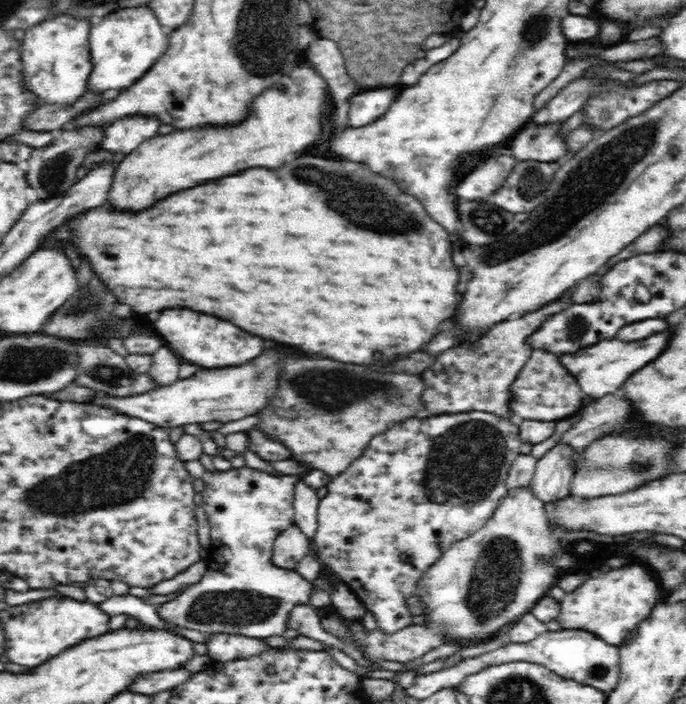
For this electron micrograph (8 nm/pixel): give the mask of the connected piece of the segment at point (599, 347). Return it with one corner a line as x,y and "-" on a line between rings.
658,334
658,336
636,340
636,342
608,338
608,340
596,342
592,346
584,346
574,352
564,352
558,356
558,362
578,380
577,383
586,394
592,394
592,397
599,399
606,392
616,392
620,384
626,380
626,376
638,370
640,366
644,366
646,362
650,362
650,358
654,358
658,350
662,350
664,344
666,344
666,334

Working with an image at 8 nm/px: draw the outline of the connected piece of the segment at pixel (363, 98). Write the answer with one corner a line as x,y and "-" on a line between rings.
375,88
360,90
354,94
348,104
348,126
360,128
381,118
397,97
399,88

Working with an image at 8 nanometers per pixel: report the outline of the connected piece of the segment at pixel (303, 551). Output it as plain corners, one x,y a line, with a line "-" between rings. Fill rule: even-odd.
296,524
283,530
274,542
274,563
296,572
296,566
309,553
309,539

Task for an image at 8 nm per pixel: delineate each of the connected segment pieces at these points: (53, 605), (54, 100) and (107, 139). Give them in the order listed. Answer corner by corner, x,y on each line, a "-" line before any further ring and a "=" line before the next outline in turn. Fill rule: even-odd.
50,598
42,602
32,602
24,606
14,606
2,612
6,618
6,656
12,664
38,668
64,650
80,646
86,640
96,639
109,633
109,616
90,602
78,602
70,598
=
52,18
42,20
36,26
25,32
24,38
20,41
19,61
21,69
19,76
23,90
34,98
36,106
74,106
86,92
86,77
91,69
89,57
89,32
88,22
72,20
71,18
=
128,118
107,126
98,147
110,154
133,154
142,142
150,140
158,132
158,122
144,118

